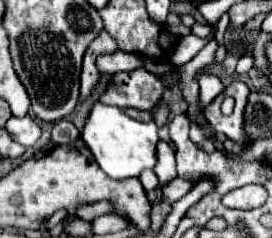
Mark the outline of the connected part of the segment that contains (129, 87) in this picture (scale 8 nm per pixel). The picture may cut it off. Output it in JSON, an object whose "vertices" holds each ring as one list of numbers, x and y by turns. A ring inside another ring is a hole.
{"vertices":[[147,69,121,71,113,73,99,101,117,107,135,107,135,109,151,109,155,101,163,95,163,83,157,75]]}

